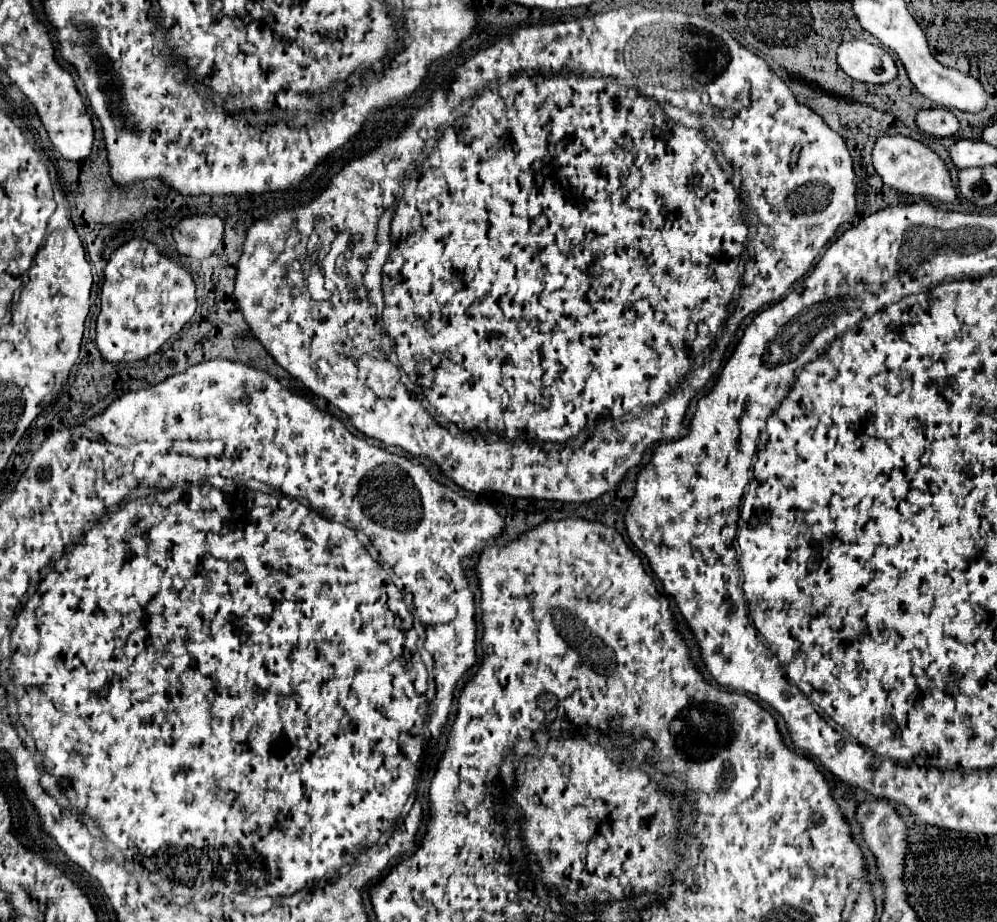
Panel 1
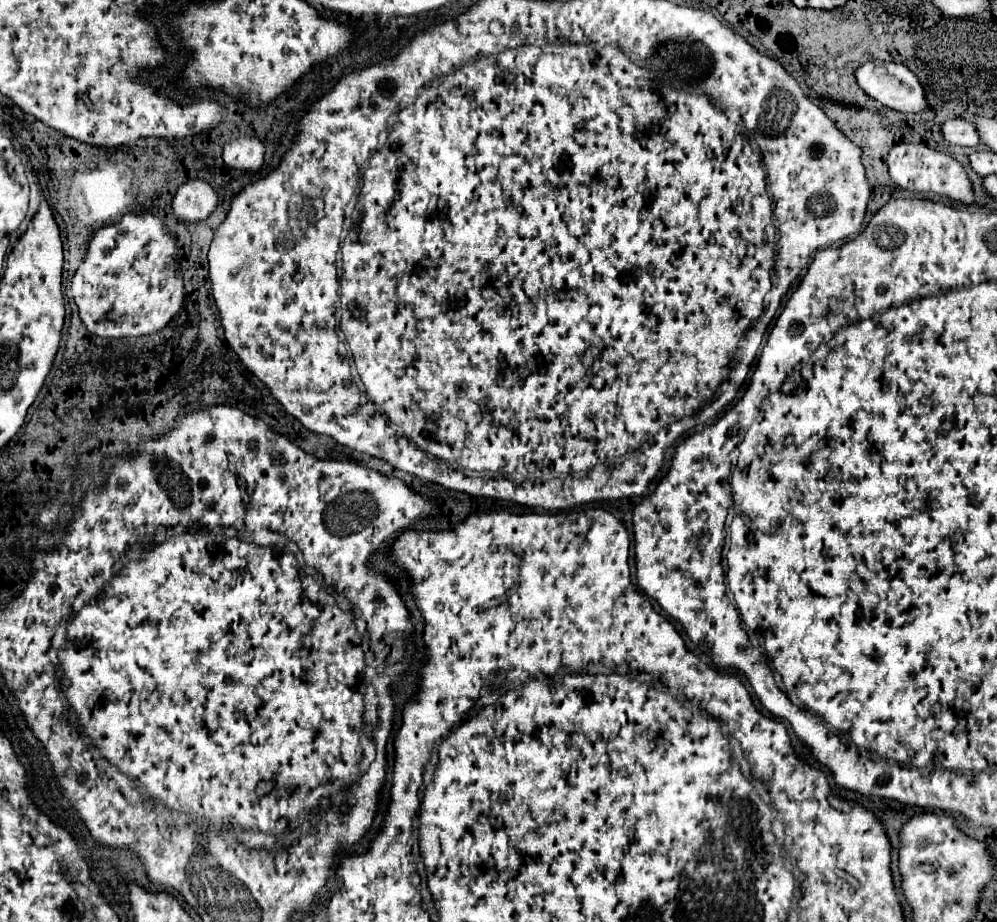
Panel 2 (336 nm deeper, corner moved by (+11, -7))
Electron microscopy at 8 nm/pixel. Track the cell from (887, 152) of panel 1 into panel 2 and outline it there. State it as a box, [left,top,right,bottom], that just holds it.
[888,142,972,204]

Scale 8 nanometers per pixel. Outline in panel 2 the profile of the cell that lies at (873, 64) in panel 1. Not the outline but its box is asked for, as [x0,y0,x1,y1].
[856,62,926,114]

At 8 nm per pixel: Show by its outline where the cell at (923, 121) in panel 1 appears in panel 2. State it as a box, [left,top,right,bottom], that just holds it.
[942,118,980,146]

